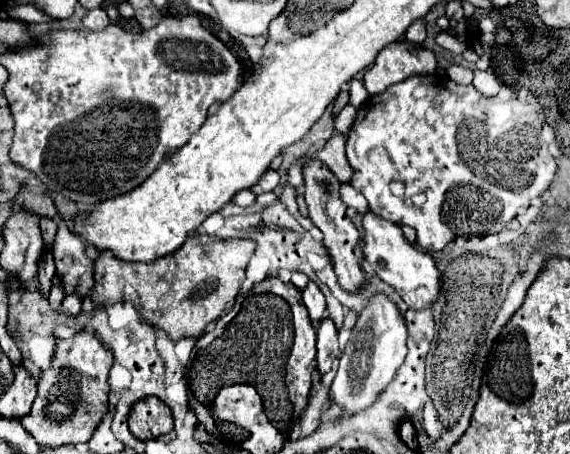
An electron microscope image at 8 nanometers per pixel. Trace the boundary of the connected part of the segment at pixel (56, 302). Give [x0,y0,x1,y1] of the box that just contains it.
[49,275,65,310]

